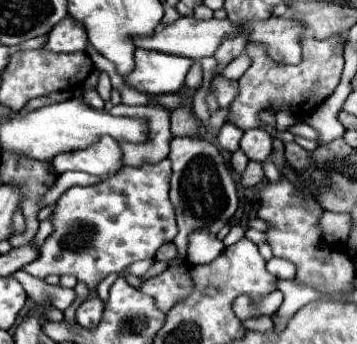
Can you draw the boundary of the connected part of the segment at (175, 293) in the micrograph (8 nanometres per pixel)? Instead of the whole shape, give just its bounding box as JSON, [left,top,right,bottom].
[139,266,193,312]

